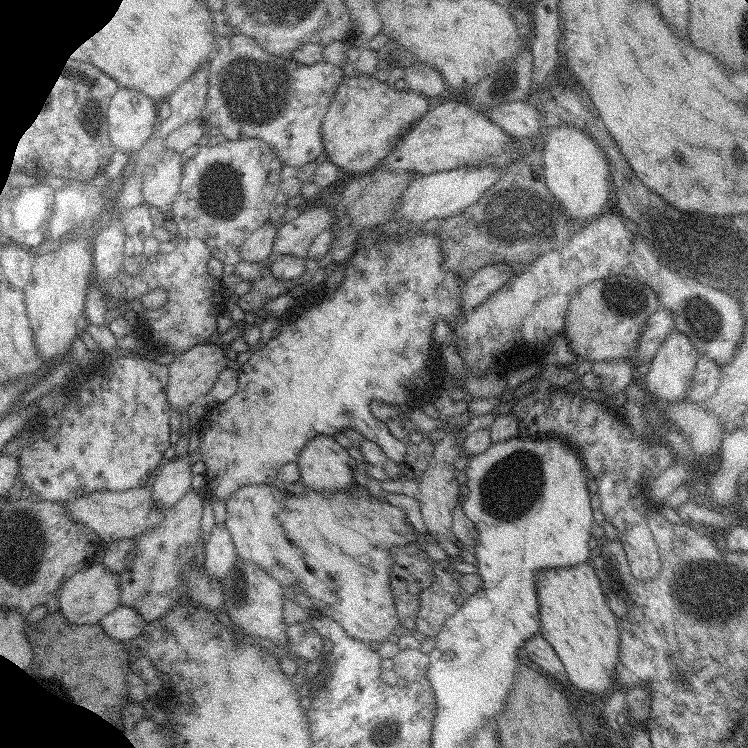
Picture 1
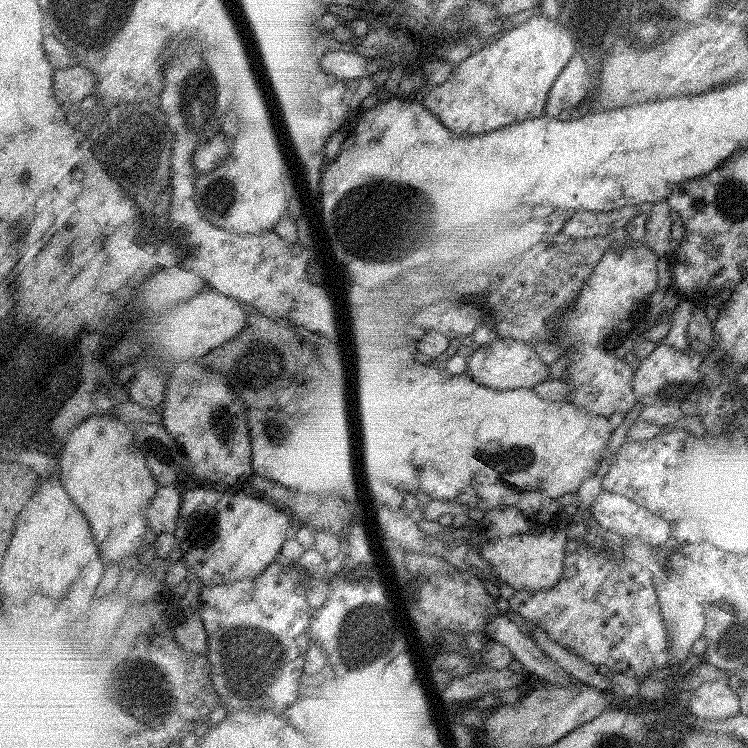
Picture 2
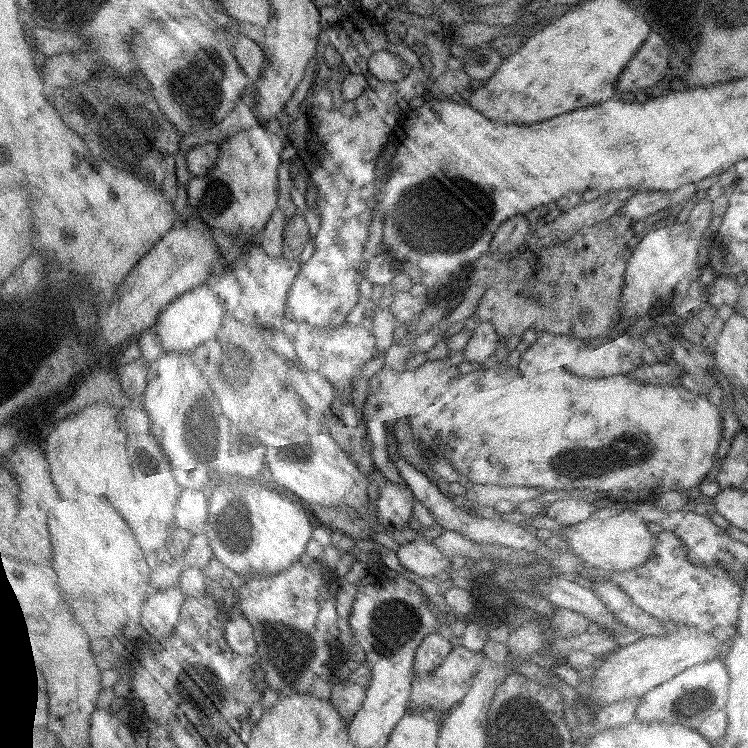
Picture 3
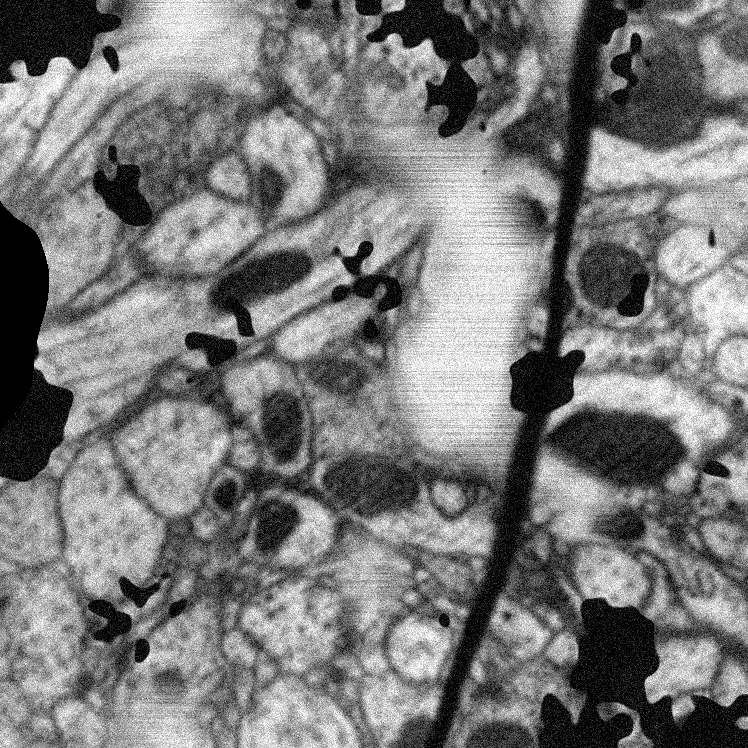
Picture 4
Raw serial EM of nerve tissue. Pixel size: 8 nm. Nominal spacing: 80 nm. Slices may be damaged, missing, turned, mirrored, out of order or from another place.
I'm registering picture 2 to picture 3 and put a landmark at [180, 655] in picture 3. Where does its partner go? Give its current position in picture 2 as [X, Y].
[116, 650]

